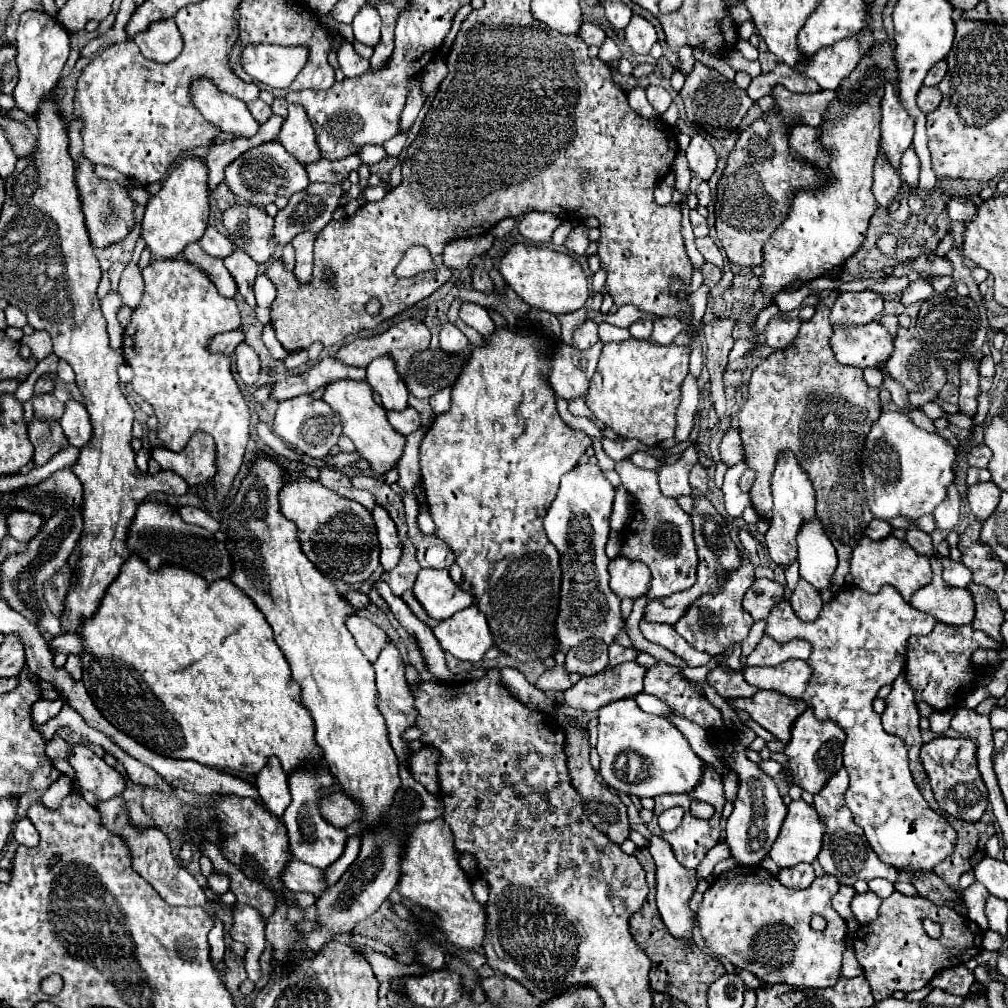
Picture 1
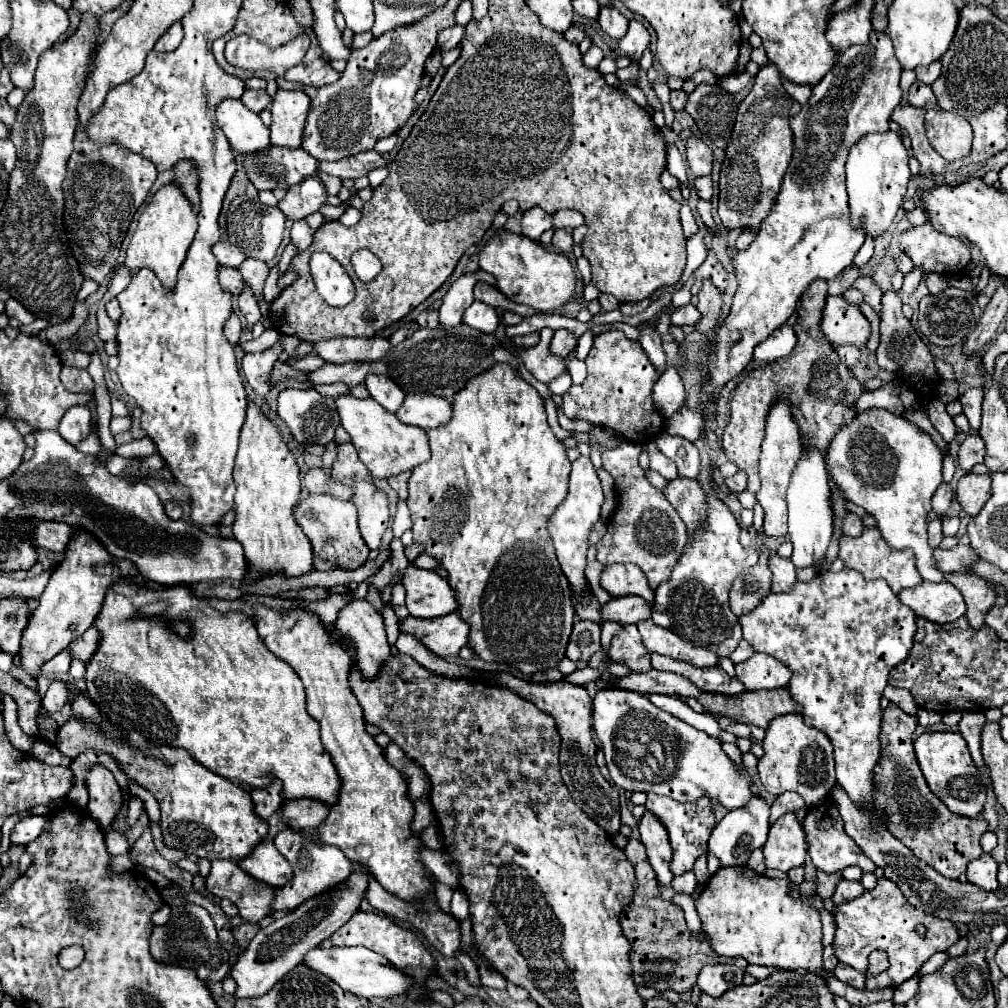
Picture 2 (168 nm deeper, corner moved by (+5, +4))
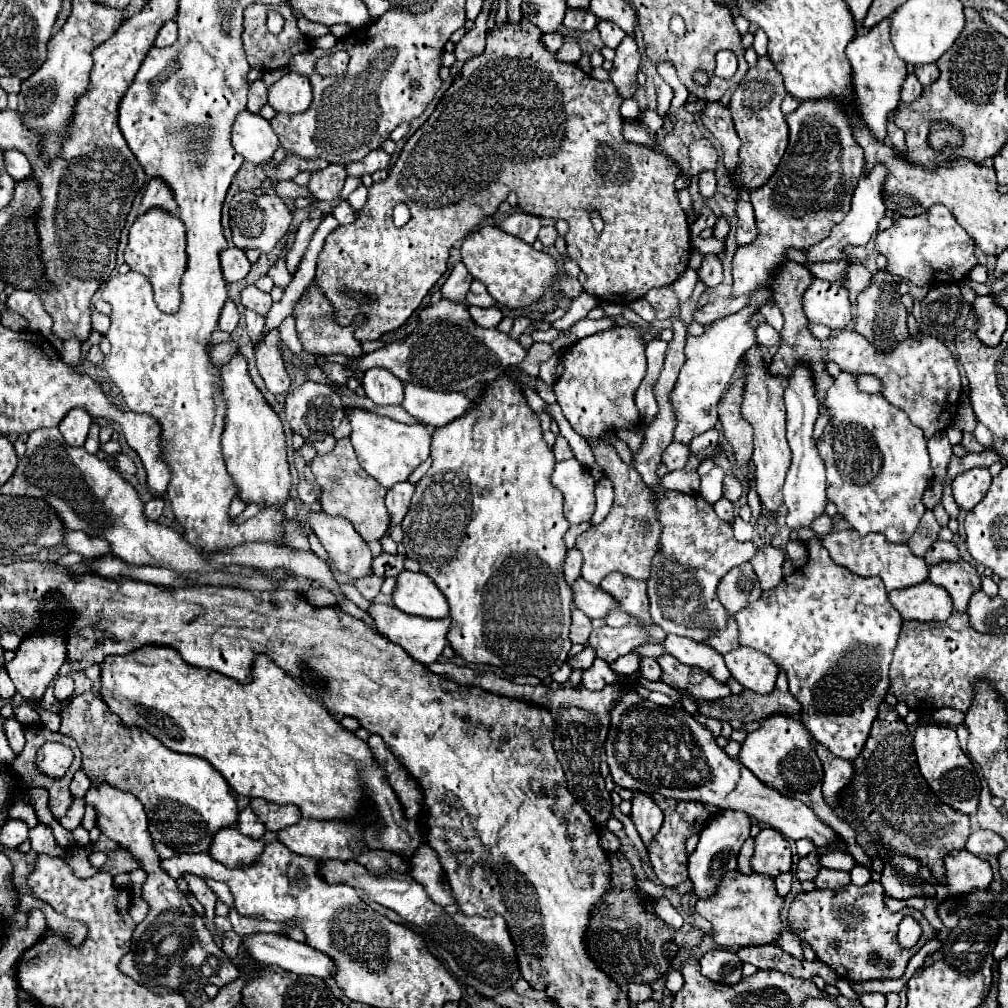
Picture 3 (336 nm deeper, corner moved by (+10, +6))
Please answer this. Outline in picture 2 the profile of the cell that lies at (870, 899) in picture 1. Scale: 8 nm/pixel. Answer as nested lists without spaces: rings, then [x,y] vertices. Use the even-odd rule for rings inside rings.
[[[840,879],[838,885],[836,885],[836,891],[832,895],[832,901],[834,905],[840,905],[842,899],[848,901],[848,899],[854,899],[854,897],[860,897],[864,893],[864,887],[860,881],[846,881],[846,879]]]

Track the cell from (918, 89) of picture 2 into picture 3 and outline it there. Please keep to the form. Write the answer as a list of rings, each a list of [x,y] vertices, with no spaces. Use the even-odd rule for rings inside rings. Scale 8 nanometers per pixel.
[[[907,75],[905,83],[903,83],[903,87],[901,87],[901,101],[903,101],[903,103],[913,103],[915,99],[921,97],[921,91],[923,91],[923,87],[921,87],[921,83],[917,81],[917,77],[915,77],[915,75]]]

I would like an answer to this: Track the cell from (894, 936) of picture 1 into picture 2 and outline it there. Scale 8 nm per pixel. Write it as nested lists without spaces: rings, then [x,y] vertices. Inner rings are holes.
[[[880,877],[878,885],[872,891],[864,891],[860,897],[844,901],[842,905],[836,905],[832,915],[836,921],[836,931],[832,939],[834,955],[840,963],[846,963],[852,969],[866,975],[866,989],[902,985],[904,981],[908,981],[918,973],[918,969],[926,959],[930,959],[938,951],[946,951],[950,945],[954,945],[960,939],[952,921],[944,921],[914,909],[906,901],[898,885],[894,885],[894,881],[886,877]],[[918,923],[926,925],[928,929],[926,937],[920,937],[916,933]],[[876,949],[882,949],[888,953],[890,967],[884,973],[872,977],[868,975],[868,955]]]

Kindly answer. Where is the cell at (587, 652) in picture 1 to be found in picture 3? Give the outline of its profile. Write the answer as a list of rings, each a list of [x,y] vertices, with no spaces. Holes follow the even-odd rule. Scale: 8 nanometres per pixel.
[[[577,607],[573,609],[573,623],[571,623],[571,641],[573,643],[581,643],[581,645],[585,645],[587,643],[587,639],[589,639],[589,635],[591,635],[591,631],[593,631],[593,627],[591,627],[591,619],[583,613],[583,611],[579,611]]]

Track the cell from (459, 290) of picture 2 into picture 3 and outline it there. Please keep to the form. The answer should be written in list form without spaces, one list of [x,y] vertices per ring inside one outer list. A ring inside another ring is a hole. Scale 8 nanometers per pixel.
[[[459,261],[451,275],[447,277],[447,281],[443,283],[441,287],[441,295],[449,301],[457,301],[457,303],[465,303],[465,297],[467,297],[467,291],[469,291],[469,285],[471,285],[473,277],[467,273],[467,267]]]

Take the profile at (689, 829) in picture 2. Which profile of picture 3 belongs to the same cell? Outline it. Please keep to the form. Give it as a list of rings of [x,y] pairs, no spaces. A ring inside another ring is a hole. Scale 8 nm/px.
[[[651,795],[653,801],[661,807],[665,821],[661,831],[657,833],[657,839],[649,845],[649,861],[653,865],[653,871],[657,875],[657,879],[667,885],[667,887],[675,887],[679,883],[683,883],[687,879],[687,853],[685,853],[685,841],[691,835],[699,835],[699,831],[703,831],[707,819],[709,819],[709,811],[703,803],[697,801],[675,801],[675,799],[665,799],[665,797],[657,797]]]

